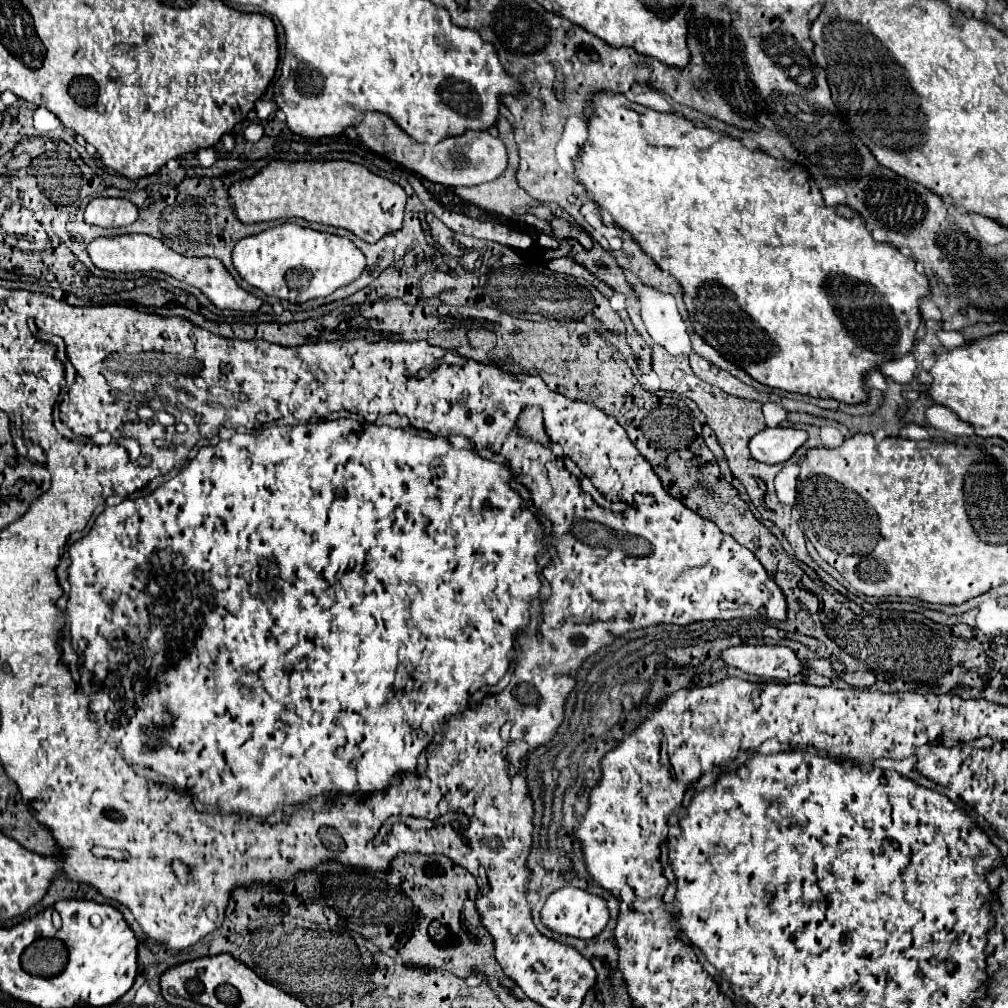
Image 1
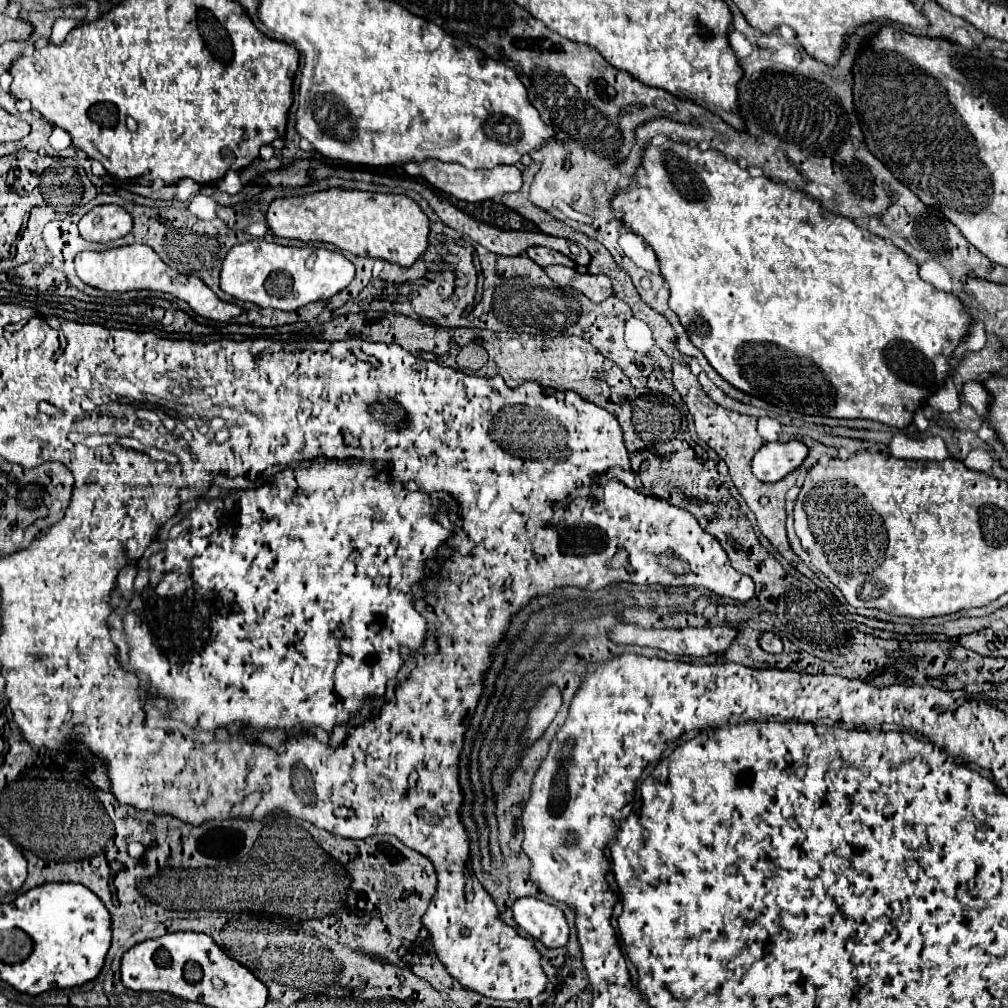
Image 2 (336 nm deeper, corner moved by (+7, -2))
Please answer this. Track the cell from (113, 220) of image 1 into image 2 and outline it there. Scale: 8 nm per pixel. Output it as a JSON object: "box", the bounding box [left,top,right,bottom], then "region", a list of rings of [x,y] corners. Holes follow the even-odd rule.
{"box":[79,206,131,242],"region":[[[95,206],[79,220],[79,234],[91,242],[111,242],[129,234],[131,214],[121,206]]]}

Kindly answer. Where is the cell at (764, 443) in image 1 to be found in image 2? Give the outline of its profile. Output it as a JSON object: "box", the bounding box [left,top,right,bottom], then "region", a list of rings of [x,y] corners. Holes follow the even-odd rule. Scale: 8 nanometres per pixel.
{"box":[753,442,807,482],"region":[[[767,442],[753,458],[753,474],[761,482],[779,482],[793,470],[797,470],[807,458],[807,446],[803,442]]]}

